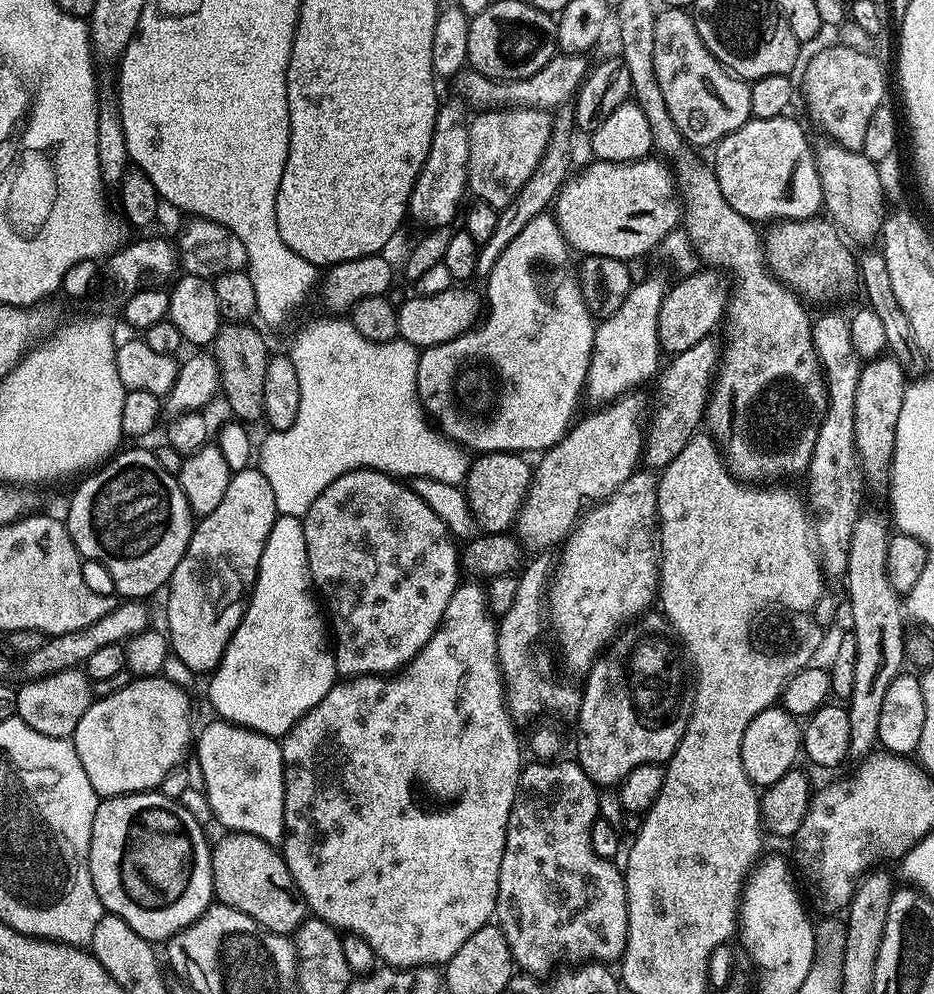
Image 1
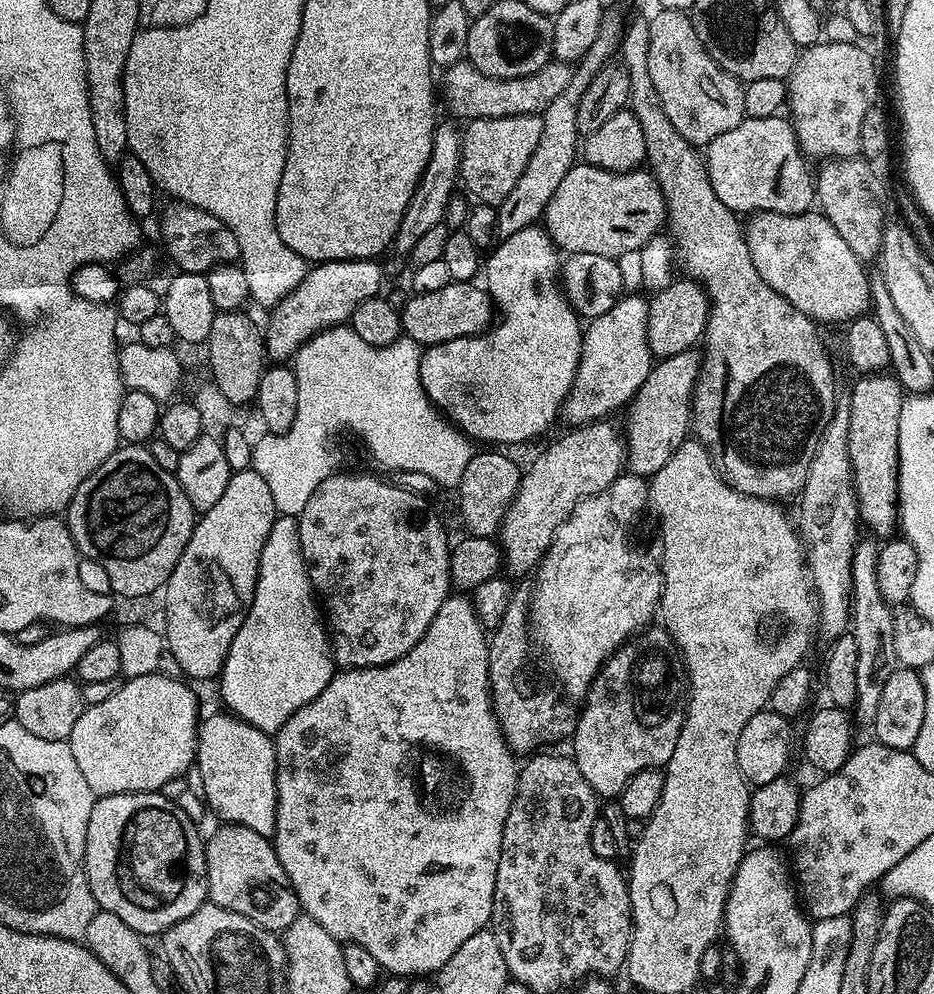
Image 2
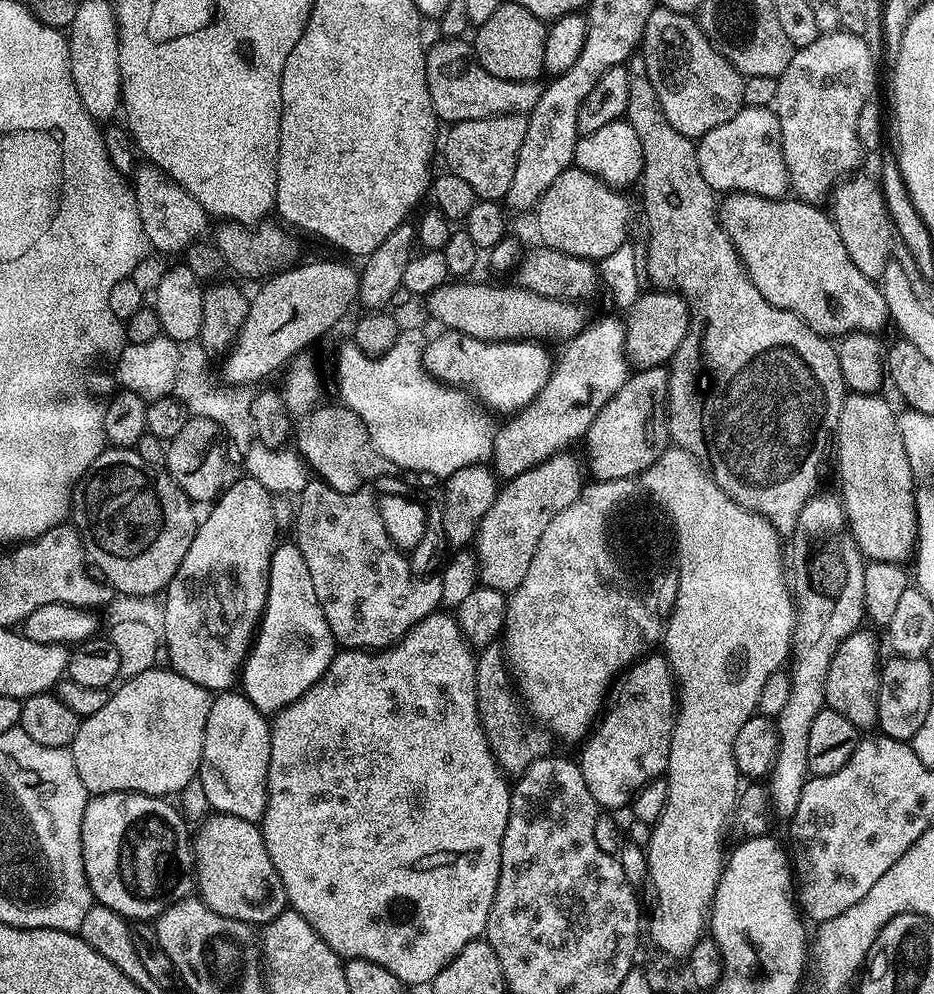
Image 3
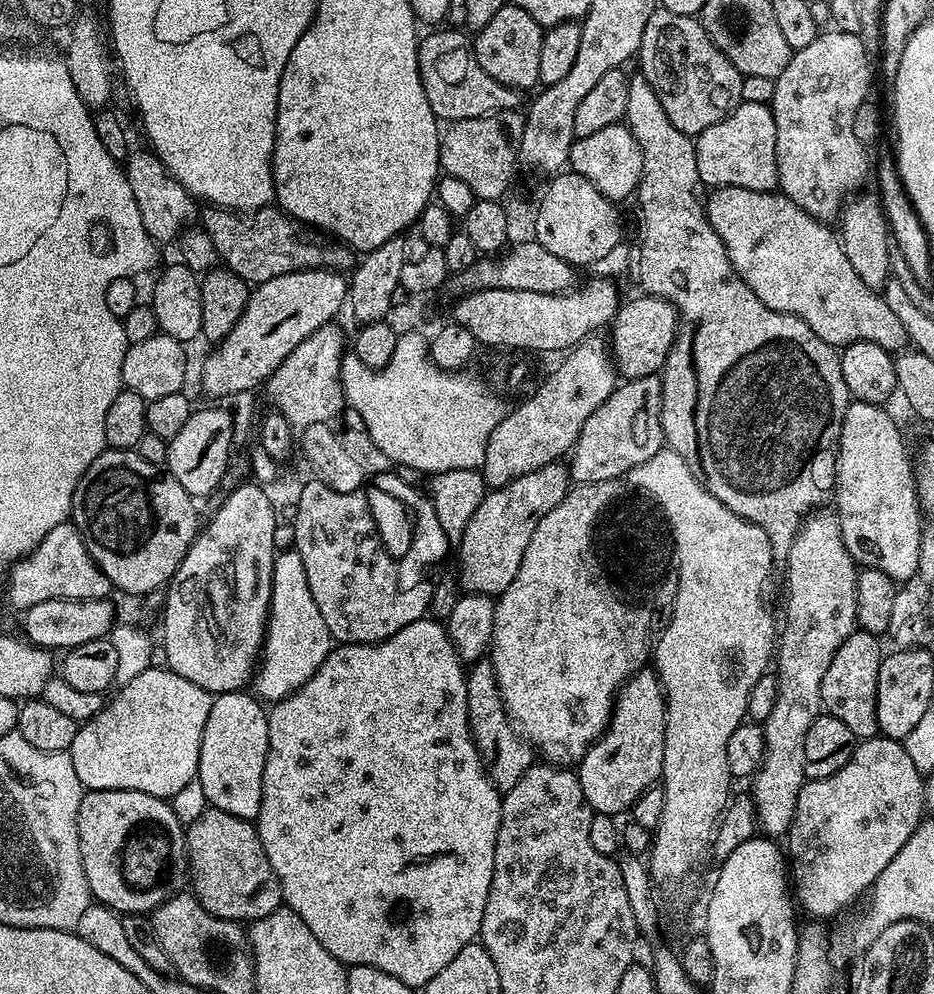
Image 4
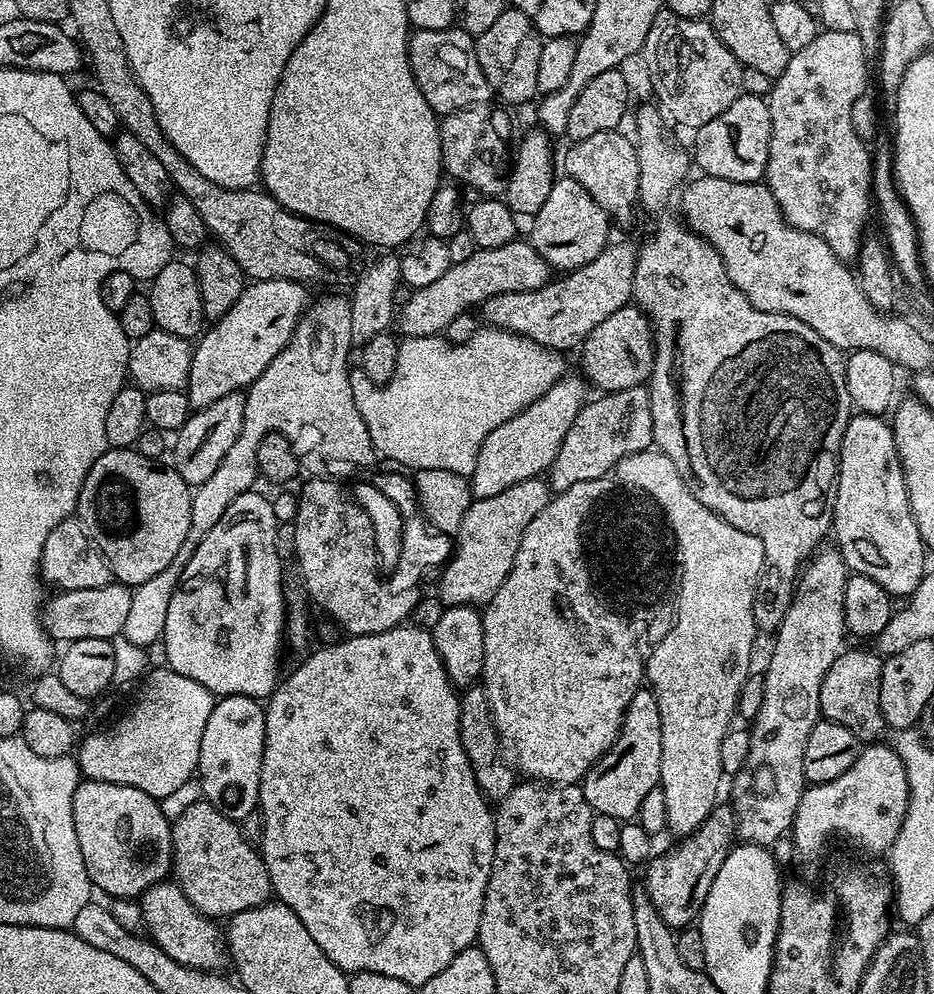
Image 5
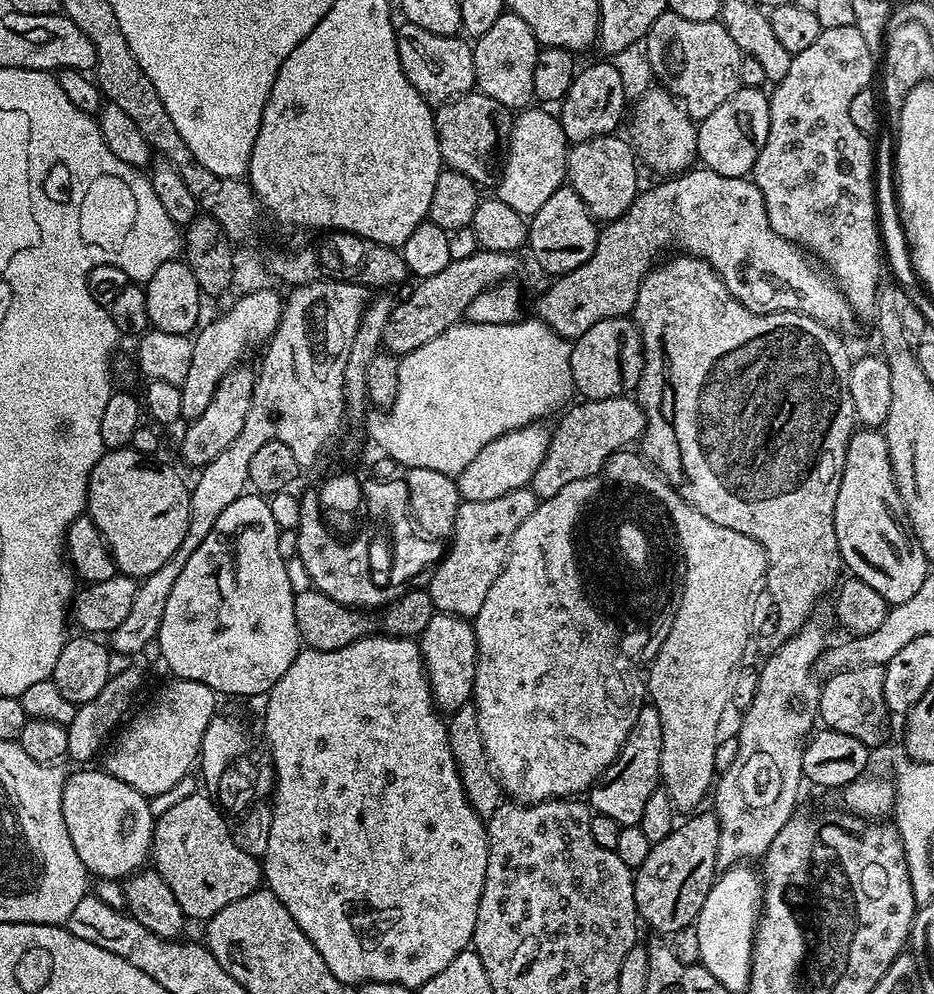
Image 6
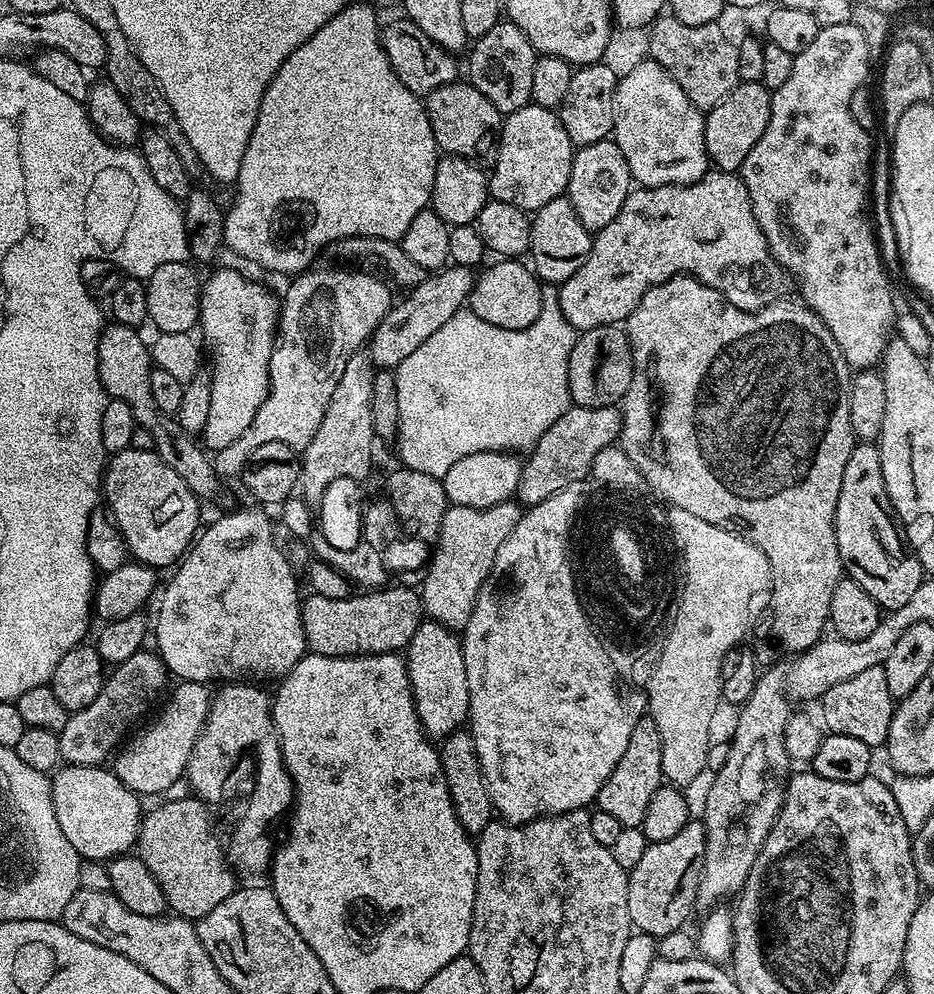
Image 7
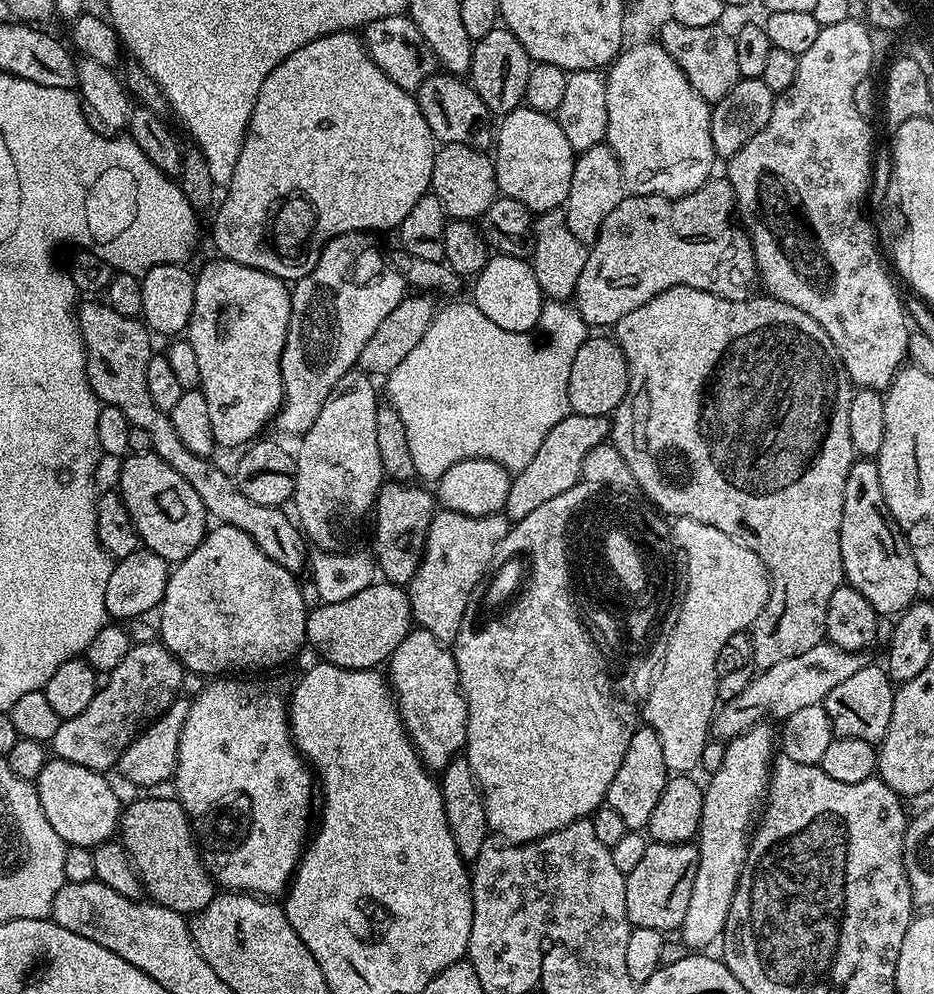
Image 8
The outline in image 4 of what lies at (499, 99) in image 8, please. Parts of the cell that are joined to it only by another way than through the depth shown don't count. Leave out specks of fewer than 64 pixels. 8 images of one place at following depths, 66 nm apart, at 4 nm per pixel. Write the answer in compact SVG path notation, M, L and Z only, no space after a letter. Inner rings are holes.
M505 2L502 10L486 22L474 36L474 51L478 66L490 74L500 84L507 88L527 88L537 87L540 84L540 75L538 74L538 54L542 51L542 38L544 37L544 28L535 20L526 14L514 2Z

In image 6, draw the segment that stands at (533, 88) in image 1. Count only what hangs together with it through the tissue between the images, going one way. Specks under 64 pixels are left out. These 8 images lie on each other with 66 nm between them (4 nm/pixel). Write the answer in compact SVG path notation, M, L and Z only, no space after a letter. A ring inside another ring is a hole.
M407 22L401 25L396 34L396 45L402 70L406 78L410 78L410 86L414 86L414 90L418 90L424 100L439 106L476 88L472 44L467 39L459 35L430 34L430 30Z

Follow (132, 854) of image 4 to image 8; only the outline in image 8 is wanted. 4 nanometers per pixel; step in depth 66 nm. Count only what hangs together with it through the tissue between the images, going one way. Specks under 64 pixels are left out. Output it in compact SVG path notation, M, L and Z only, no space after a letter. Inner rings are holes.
M48 758L42 766L34 779L36 793L42 802L42 814L46 814L46 822L54 826L58 838L62 838L65 845L93 849L105 840L113 839L122 815L122 803L108 778L103 772L95 772L86 766L78 766L78 762L66 762L59 758Z

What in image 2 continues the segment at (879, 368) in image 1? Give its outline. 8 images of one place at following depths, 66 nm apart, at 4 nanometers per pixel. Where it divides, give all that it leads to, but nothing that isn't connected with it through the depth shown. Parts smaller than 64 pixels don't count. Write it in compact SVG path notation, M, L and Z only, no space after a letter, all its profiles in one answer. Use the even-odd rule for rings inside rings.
M864 374L859 379L852 388L852 397L846 400L850 406L848 449L852 481L856 487L856 504L860 508L859 523L869 524L877 532L877 537L888 538L898 528L898 418L906 396L891 374Z

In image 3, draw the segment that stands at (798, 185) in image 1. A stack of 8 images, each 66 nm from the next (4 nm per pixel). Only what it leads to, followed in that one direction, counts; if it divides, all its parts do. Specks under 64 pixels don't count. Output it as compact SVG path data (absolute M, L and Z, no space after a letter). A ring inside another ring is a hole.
M743 107L730 122L714 126L696 144L698 170L717 194L761 196L767 200L787 197L790 192L788 167L782 148L780 123L772 108Z

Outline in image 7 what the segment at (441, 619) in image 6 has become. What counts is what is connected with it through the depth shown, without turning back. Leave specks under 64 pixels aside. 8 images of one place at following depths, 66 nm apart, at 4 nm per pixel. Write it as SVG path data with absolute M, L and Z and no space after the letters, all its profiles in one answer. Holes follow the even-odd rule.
M424 618L407 646L406 663L421 728L432 738L443 738L463 729L468 719L469 687L461 637L437 620Z

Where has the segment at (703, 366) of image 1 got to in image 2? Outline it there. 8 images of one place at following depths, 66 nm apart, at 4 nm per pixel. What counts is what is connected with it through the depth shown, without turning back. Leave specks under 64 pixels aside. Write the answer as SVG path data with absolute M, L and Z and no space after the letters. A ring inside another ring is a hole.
M687 348L682 354L665 356L653 367L652 373L642 382L642 386L637 390L634 399L631 401L628 412L628 436L626 432L626 464L631 475L650 478L678 450L678 446L683 444L690 436L690 425L692 423L692 389L695 385L697 375L702 363L702 356L696 348Z

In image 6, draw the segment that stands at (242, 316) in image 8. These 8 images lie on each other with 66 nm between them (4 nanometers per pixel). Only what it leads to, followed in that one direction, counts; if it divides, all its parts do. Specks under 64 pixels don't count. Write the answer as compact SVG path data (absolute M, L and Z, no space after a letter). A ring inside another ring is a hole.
M237 366L222 378L218 390L214 390L214 398L210 398L210 406L206 406L204 413L198 419L187 425L184 437L180 440L180 456L193 470L199 470L205 464L214 462L234 438L242 431L242 422L246 422L246 410L250 410L250 398L254 383L253 369Z

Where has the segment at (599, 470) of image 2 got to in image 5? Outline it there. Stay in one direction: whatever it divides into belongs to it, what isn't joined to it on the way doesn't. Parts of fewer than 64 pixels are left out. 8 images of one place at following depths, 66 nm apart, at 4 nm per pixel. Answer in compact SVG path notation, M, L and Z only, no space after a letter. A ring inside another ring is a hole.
M544 478L514 482L514 486L502 490L502 494L494 494L494 498L473 499L472 505L468 507L462 518L460 533L454 538L454 551L440 572L442 574L438 597L441 602L445 606L483 606L490 598L494 598L494 594L498 594L498 586L502 586L502 582L506 582L506 578L514 566L514 558L520 549L522 534L526 530L526 526L530 526L530 522L534 522L537 514L546 510L549 499L550 489L547 479Z

